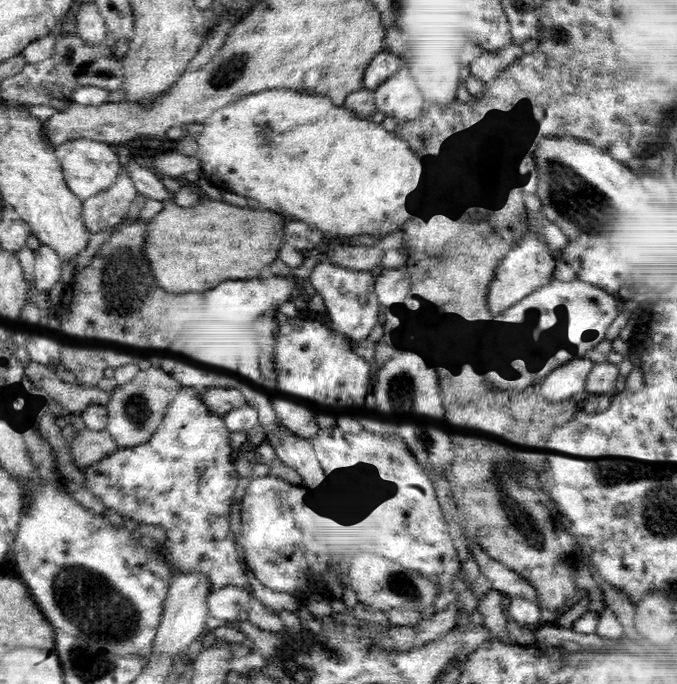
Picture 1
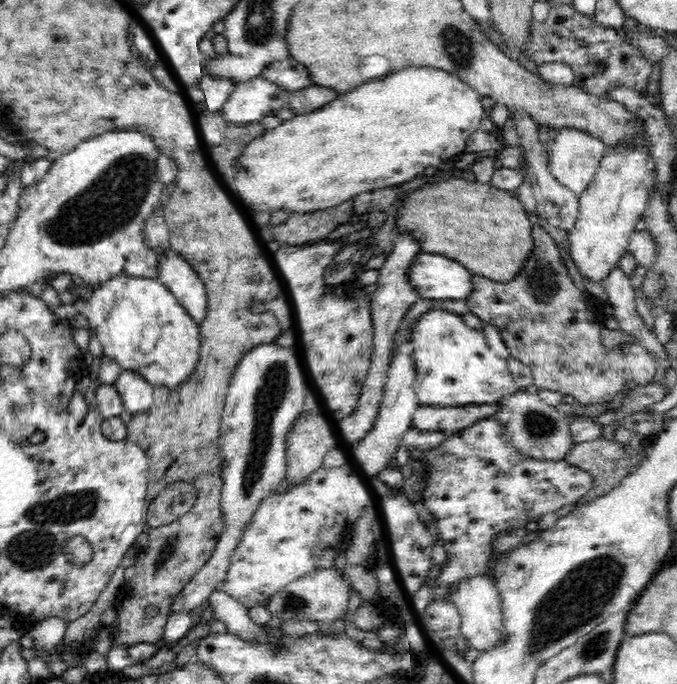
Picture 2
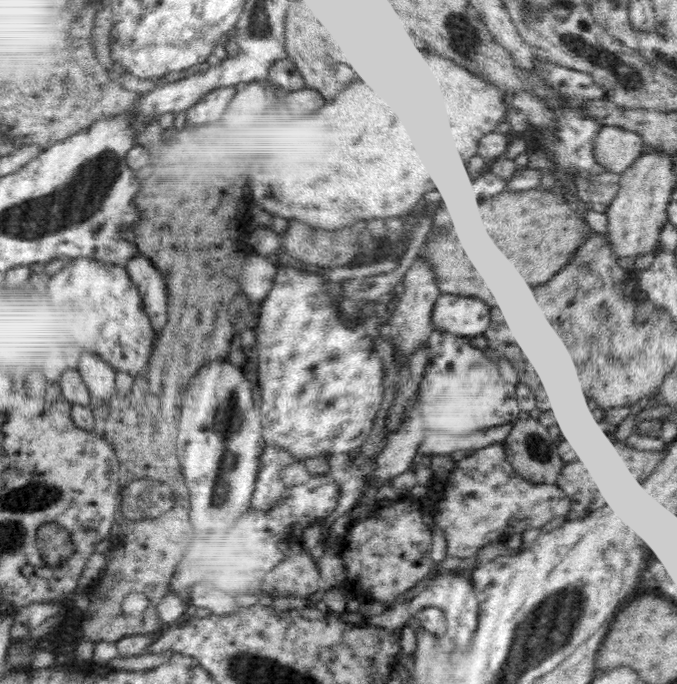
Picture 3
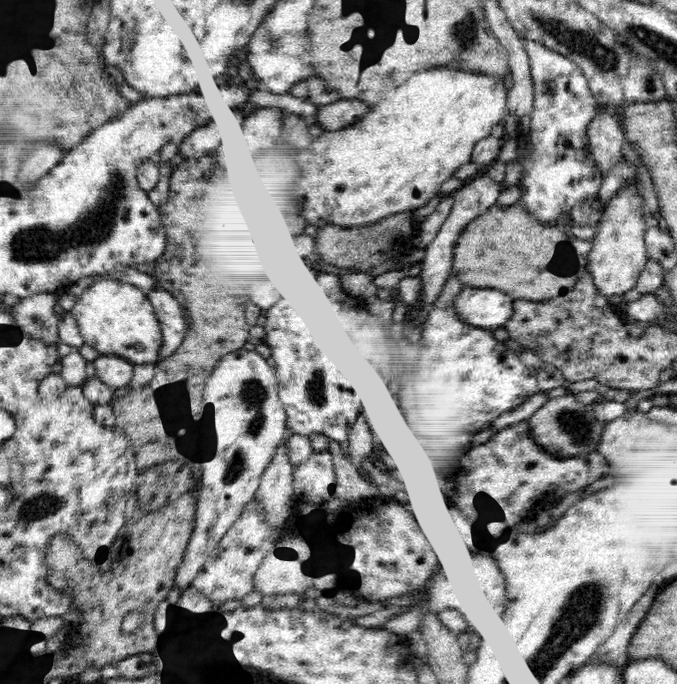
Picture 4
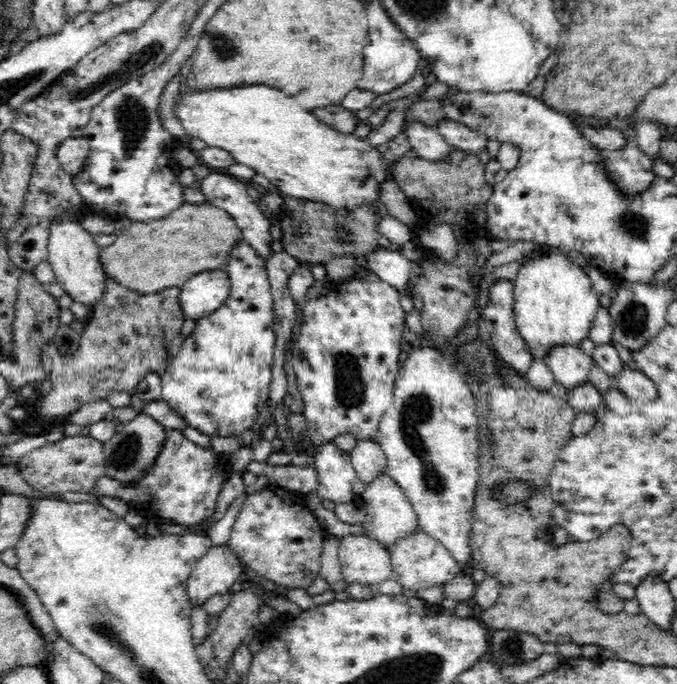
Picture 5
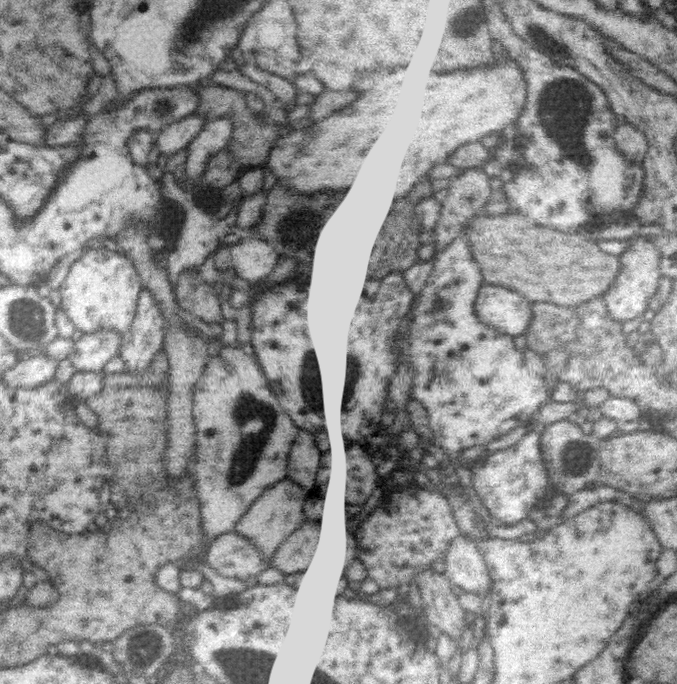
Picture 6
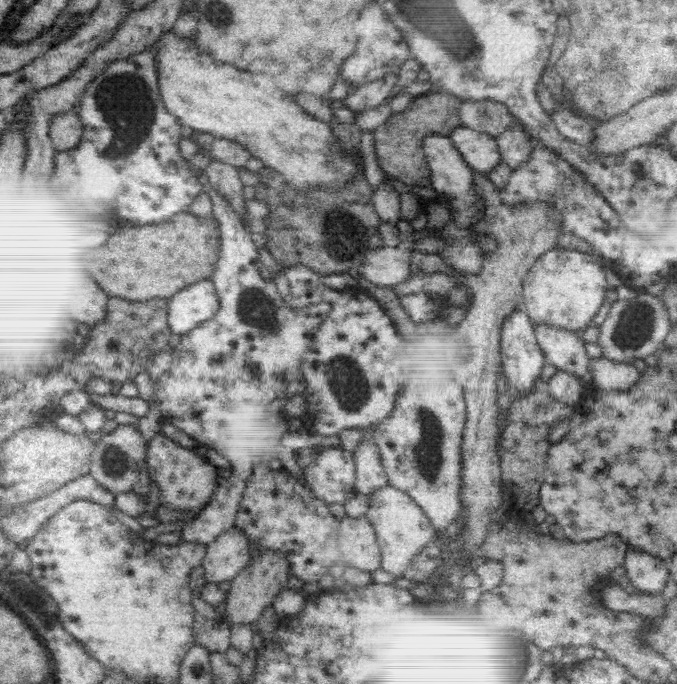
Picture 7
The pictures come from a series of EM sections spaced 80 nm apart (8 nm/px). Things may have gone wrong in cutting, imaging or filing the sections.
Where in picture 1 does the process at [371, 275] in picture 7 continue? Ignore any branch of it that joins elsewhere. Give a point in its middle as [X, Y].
[392, 286]

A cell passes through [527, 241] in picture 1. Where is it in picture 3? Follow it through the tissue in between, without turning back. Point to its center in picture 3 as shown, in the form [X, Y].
[152, 291]

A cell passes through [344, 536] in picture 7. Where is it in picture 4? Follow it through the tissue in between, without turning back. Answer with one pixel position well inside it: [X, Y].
[286, 569]

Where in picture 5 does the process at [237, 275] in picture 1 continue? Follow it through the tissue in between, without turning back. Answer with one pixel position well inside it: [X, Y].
[192, 240]

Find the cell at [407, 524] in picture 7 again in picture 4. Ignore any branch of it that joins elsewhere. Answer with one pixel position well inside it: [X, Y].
[275, 492]

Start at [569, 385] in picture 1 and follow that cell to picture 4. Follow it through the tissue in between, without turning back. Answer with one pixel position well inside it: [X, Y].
[113, 370]

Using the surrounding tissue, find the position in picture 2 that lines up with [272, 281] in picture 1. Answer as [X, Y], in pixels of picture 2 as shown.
[392, 249]

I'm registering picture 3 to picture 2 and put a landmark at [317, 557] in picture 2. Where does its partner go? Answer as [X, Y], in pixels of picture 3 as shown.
[290, 552]

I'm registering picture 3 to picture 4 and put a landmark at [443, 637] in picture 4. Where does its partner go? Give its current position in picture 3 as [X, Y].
[426, 635]

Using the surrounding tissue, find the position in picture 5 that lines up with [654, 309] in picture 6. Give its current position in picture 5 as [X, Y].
[61, 304]

